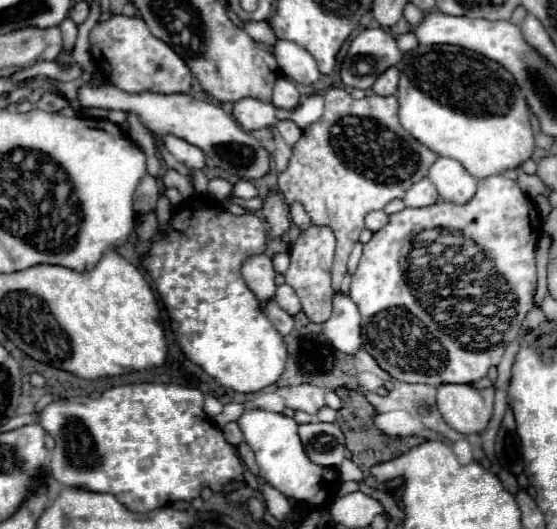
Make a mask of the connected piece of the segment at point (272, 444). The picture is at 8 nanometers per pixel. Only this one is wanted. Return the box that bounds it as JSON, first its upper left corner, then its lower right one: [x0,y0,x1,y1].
[238,409,340,509]

